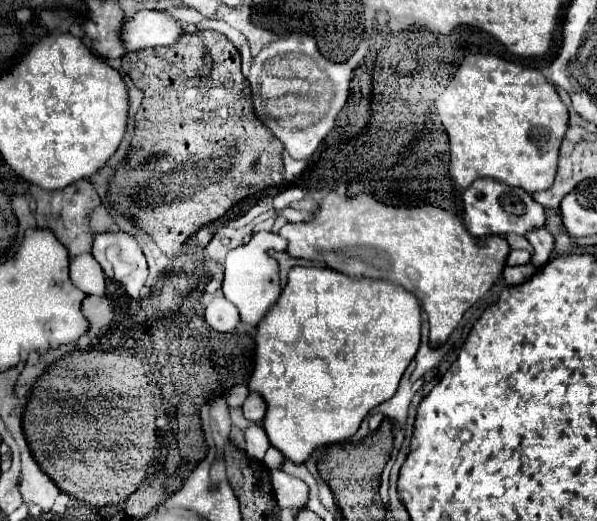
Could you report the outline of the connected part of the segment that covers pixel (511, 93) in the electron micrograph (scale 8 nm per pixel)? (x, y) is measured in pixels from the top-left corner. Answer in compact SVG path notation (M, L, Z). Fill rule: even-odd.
M470 54L436 100L436 110L448 132L449 172L456 185L466 189L478 178L494 178L498 182L518 186L528 194L552 186L558 166L558 150L568 130L568 108L560 100L554 84L550 84L540 70L490 54Z

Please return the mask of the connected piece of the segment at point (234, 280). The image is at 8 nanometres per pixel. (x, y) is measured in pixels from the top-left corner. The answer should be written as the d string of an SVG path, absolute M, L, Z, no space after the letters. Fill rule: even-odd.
M270 232L254 234L248 244L230 250L226 256L226 262L224 262L226 272L224 272L222 292L232 304L238 306L242 322L252 324L252 326L258 326L262 316L268 312L268 308L278 300L278 296L282 292L276 260L272 260L268 256L268 248L266 248L268 238L270 238Z

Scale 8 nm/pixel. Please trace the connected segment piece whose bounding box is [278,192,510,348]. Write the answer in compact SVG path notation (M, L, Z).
M360 192L360 194L354 196L354 198L342 198L342 196L336 196L336 194L330 194L330 196L326 196L326 198L322 200L322 204L320 204L320 208L318 208L318 212L314 214L312 220L308 220L308 222L298 222L298 224L284 224L278 234L288 240L286 254L290 254L292 258L304 258L304 260L320 262L320 264L326 264L326 266L330 266L330 268L334 268L334 270L352 274L352 276L372 276L372 278L378 278L378 276L380 276L380 278L384 278L384 280L398 282L400 286L404 286L406 290L410 290L414 296L420 298L422 308L424 308L424 312L428 314L430 332L432 332L432 338L430 338L430 346L432 346L432 348L442 346L442 344L446 342L446 338L450 336L450 332L452 332L452 330L458 326L458 322L462 320L464 312L466 312L472 304L476 304L476 302L492 288L492 284L494 284L494 282L498 280L498 276L502 274L502 270L504 270L504 260L506 260L506 256L508 256L508 252L510 252L510 246L508 246L508 242L506 242L502 236L486 236L484 240L482 240L482 238L474 238L474 236L470 236L470 232L466 230L464 222L462 222L456 214L452 214L452 212L448 212L448 210L444 210L444 208L438 208L438 206L432 206L432 204L426 204L426 206L388 206L388 204L382 204L382 202L378 202L374 196L364 194L364 192Z

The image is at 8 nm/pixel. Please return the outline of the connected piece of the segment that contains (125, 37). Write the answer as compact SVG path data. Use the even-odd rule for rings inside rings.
M142 10L120 28L120 40L128 52L150 46L172 46L180 36L180 24L162 12Z

